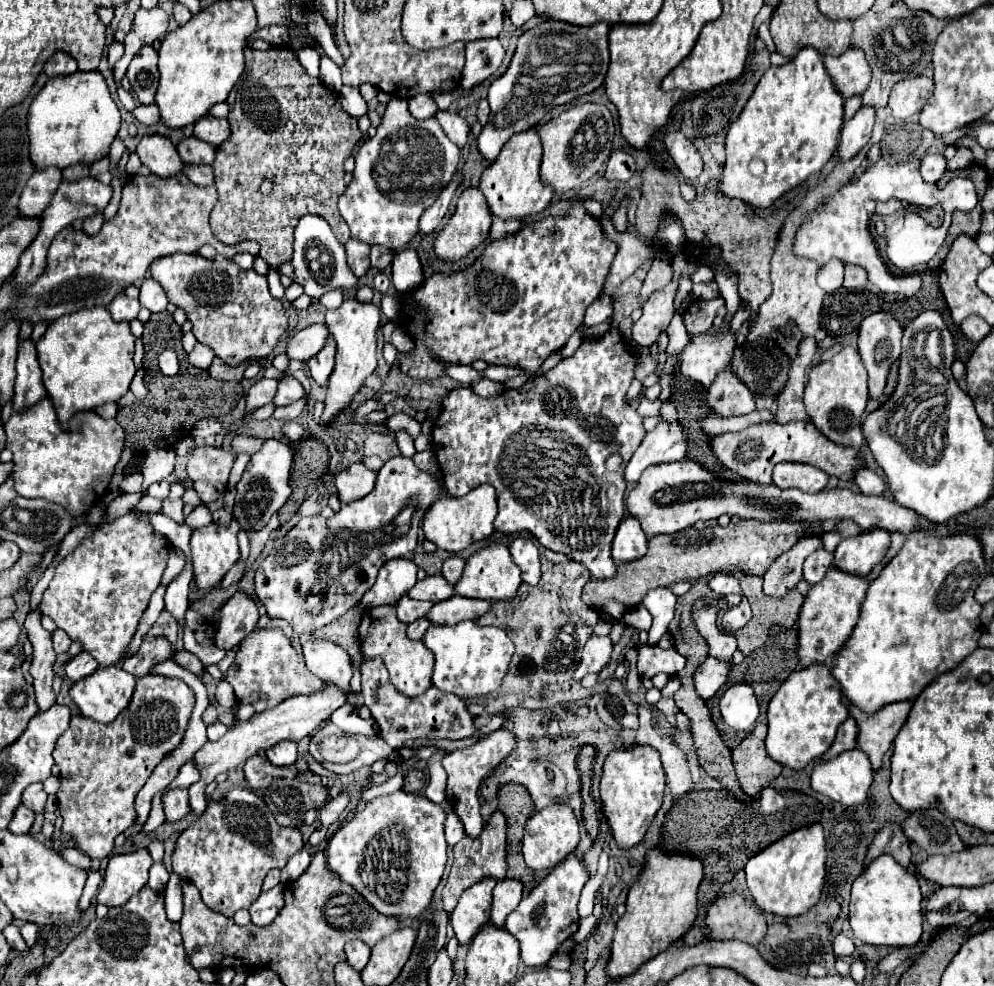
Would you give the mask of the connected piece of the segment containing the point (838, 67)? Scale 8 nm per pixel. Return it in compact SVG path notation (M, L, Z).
M850 46L840 56L824 56L824 66L844 98L862 94L870 82L870 64L864 50Z

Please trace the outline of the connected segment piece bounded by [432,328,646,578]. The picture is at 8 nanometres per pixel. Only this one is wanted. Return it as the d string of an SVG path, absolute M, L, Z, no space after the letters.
M612 328L602 338L586 338L574 356L564 358L546 376L526 382L522 388L506 388L494 398L482 398L472 388L448 392L434 424L432 446L450 496L464 496L474 486L492 484L498 500L496 530L504 534L528 530L544 548L584 564L594 578L614 576L616 564L610 546L624 516L626 482L624 472L608 472L604 462L610 454L620 452L626 464L646 434L642 418L626 402L634 364L636 360L624 348L622 336Z

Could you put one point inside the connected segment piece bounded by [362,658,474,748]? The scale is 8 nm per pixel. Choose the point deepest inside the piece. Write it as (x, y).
(434, 714)

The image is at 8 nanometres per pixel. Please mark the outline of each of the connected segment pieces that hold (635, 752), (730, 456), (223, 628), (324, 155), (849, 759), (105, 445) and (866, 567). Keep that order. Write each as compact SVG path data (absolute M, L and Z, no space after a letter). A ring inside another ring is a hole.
M652 746L618 748L606 756L600 778L600 798L604 806L604 816L620 848L636 846L644 838L652 818L662 806L664 784L666 776L660 754L656 754L656 748Z
M810 420L788 422L788 424L778 424L778 422L754 424L742 432L728 432L728 434L714 436L712 448L718 462L724 464L728 470L736 472L740 478L756 480L762 484L768 484L772 480L774 466L784 460L812 464L840 480L852 480L854 466L862 466L856 460L856 450L848 450L840 444L834 444L820 430L816 430L816 426Z
M236 592L220 610L214 644L222 650L234 648L244 636L248 636L258 622L258 608L242 592Z
M250 48L246 54L246 72L232 88L232 94L228 94L228 104L228 122L232 126L232 134L216 148L216 160L212 162L218 188L218 202L210 214L214 236L224 244L256 240L262 246L260 256L268 266L274 268L292 258L294 228L306 214L318 214L326 218L338 242L346 244L350 240L350 230L338 212L338 198L346 190L344 160L352 154L352 148L360 140L362 132L356 120L342 110L334 90L324 86L322 80L308 76L290 48ZM266 178L276 178L276 190L272 192L272 196L260 194L260 184Z
M860 748L846 750L844 754L838 754L830 760L820 760L812 770L812 788L846 806L864 802L870 784L872 784L872 766L868 756Z
M48 396L22 412L12 412L12 416L4 428L6 428L6 436L8 436L6 448L12 450L12 454L14 454L14 472L12 472L14 490L24 498L32 498L32 500L42 498L42 500L60 504L66 508L66 512L72 518L84 514L90 506L94 506L104 496L108 482L112 478L114 466L120 460L122 446L124 446L124 430L116 422L116 418L106 420L106 418L98 416L96 412L74 414L68 424L70 430L64 430L56 416L54 404Z
M876 526L840 542L834 552L834 564L844 572L868 576L872 568L886 556L888 548L890 532Z

